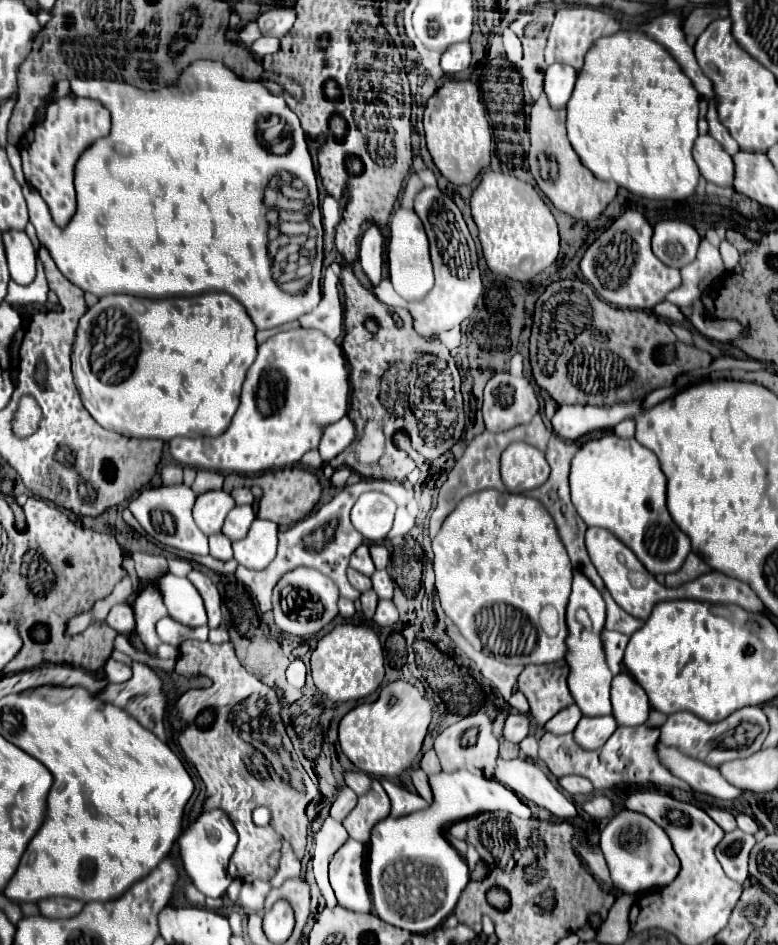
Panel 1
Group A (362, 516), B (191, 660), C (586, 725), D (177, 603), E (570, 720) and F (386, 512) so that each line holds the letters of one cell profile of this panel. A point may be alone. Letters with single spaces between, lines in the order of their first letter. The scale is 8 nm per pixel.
A F
B
C
D
E

